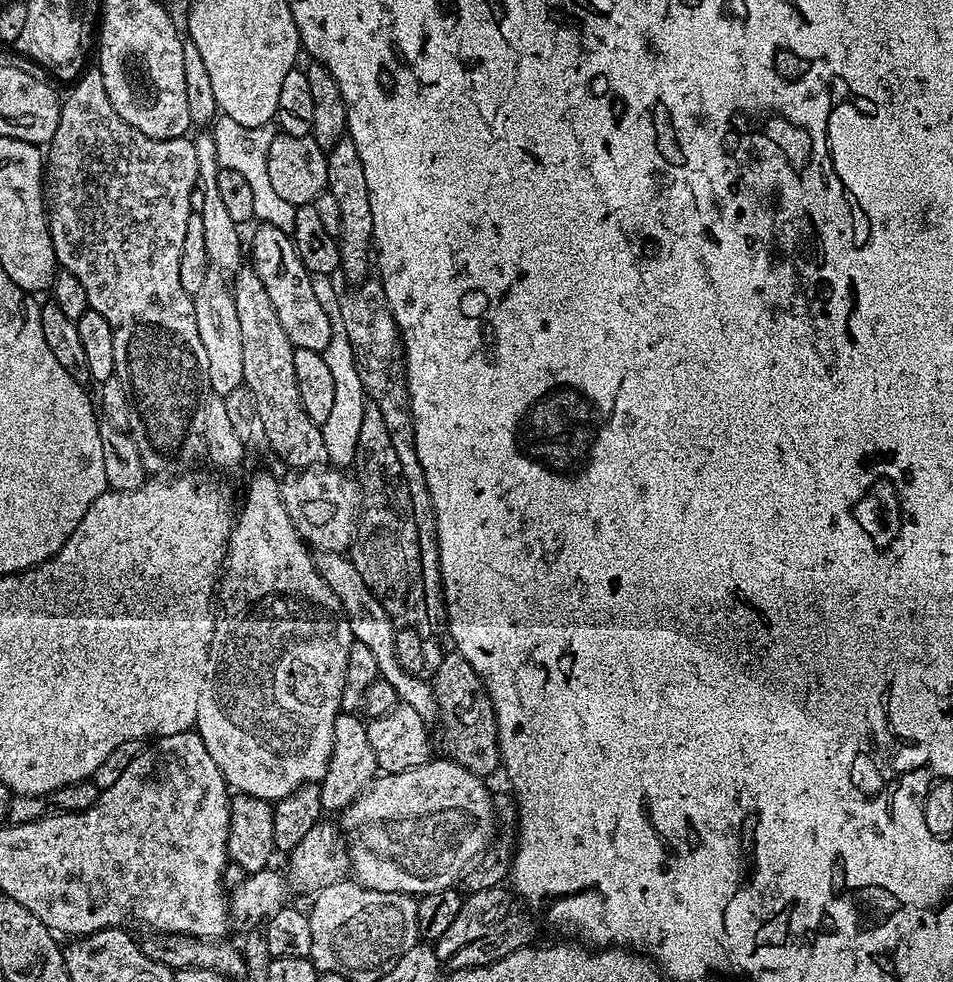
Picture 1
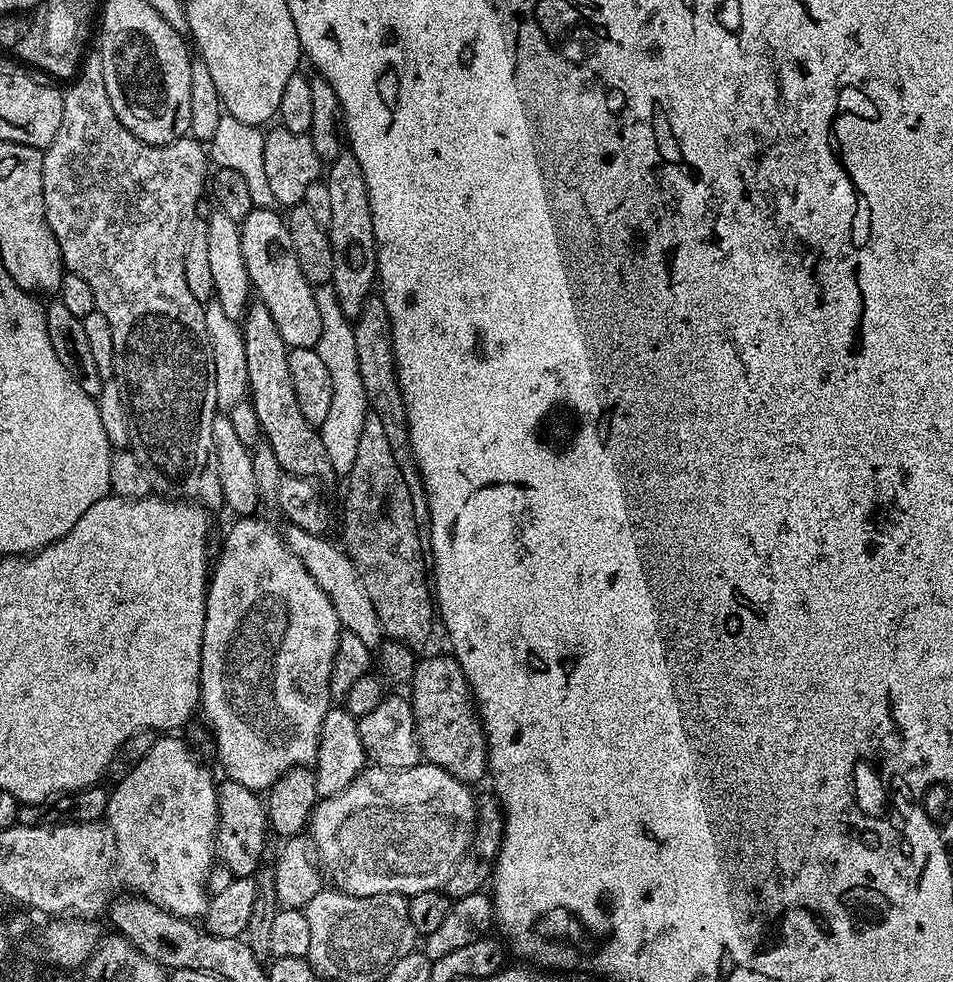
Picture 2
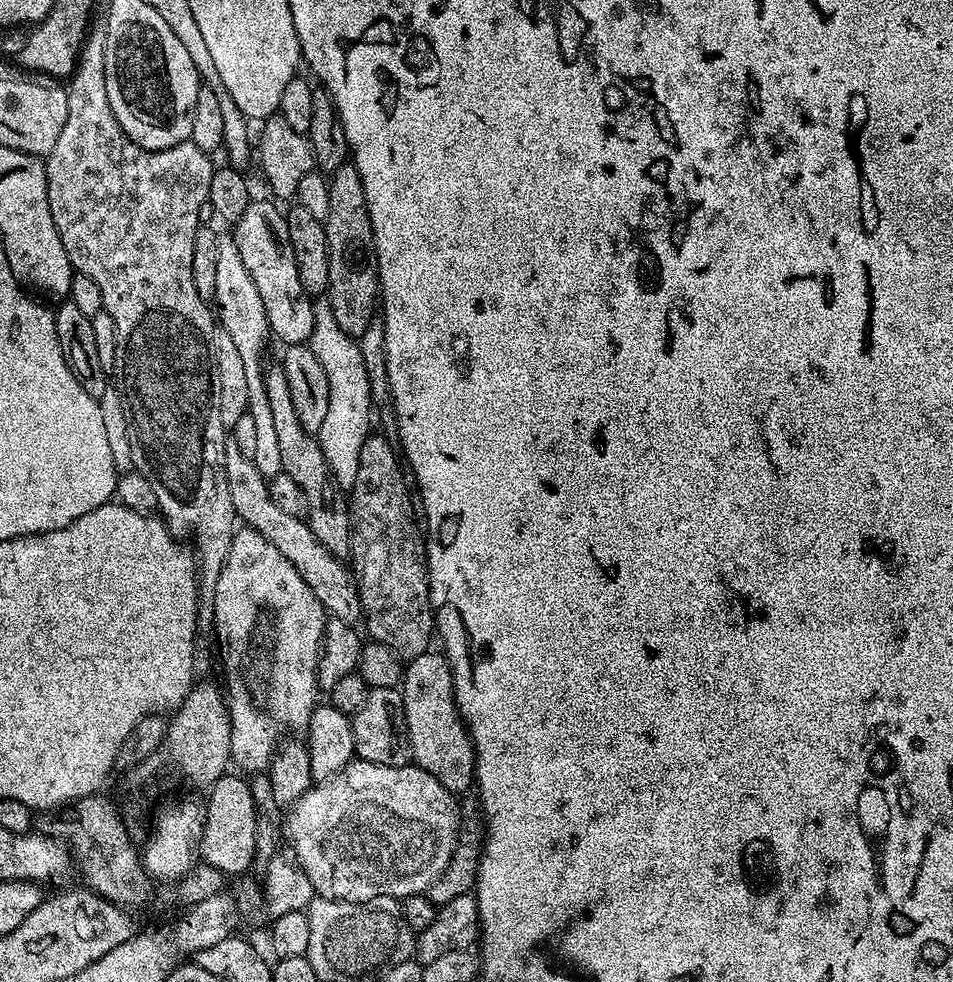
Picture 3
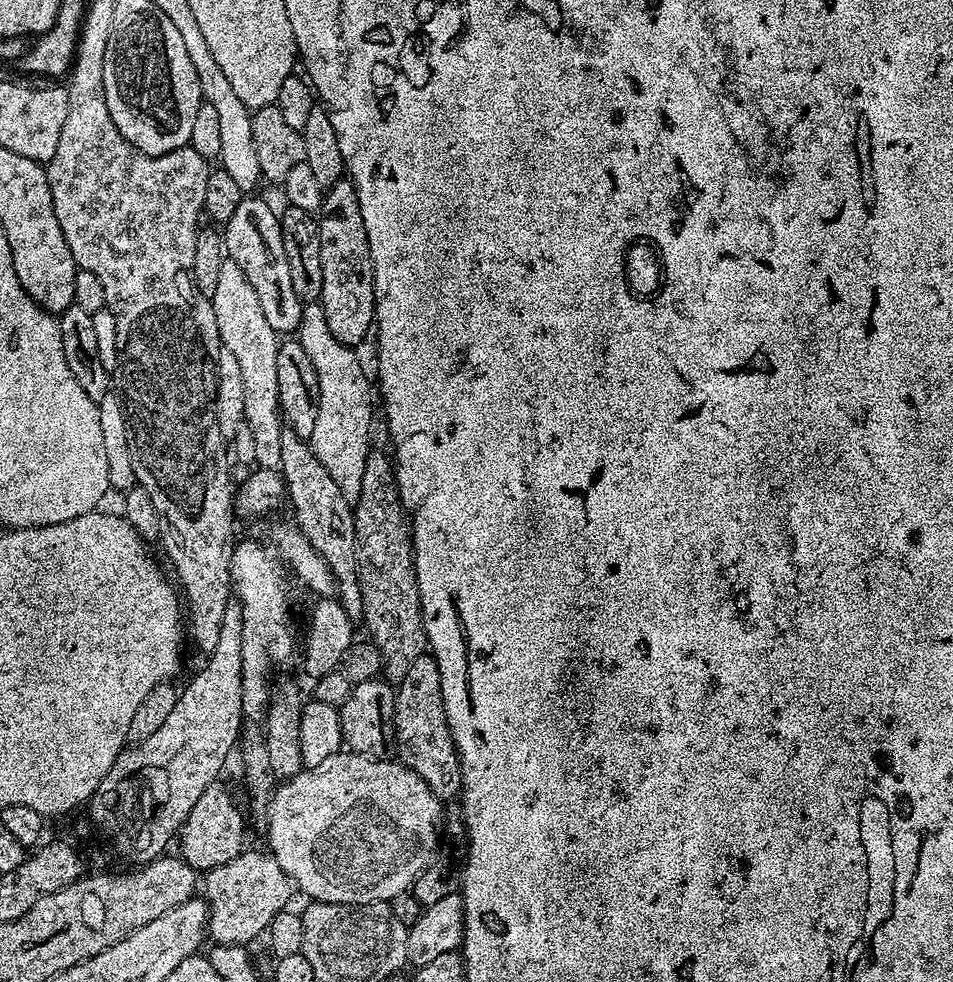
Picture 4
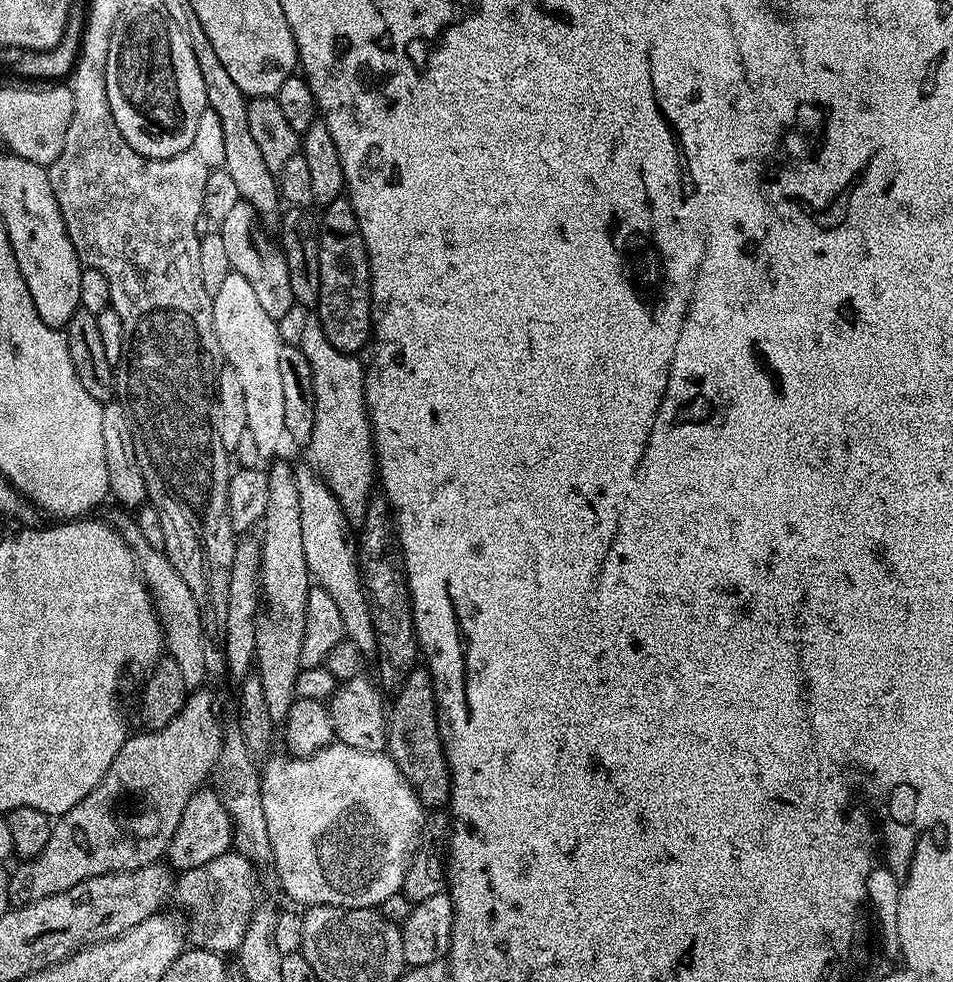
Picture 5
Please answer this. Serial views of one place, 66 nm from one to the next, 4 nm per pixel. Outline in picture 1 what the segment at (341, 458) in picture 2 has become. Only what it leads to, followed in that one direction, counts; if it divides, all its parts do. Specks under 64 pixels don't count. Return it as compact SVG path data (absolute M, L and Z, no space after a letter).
M332 276L312 277L314 294L318 297L318 303L322 305L322 310L326 310L332 323L330 346L326 346L323 354L326 358L326 367L330 370L330 374L334 374L334 406L330 415L326 417L326 422L320 425L320 429L322 430L322 439L326 441L328 464L344 470L355 465L356 462L358 429L362 426L362 410L366 403L366 397L362 378L358 378L358 366L354 366L354 350L350 350L350 338L346 338L346 326L342 326L342 318L340 317L341 293L336 292L332 282L334 282Z

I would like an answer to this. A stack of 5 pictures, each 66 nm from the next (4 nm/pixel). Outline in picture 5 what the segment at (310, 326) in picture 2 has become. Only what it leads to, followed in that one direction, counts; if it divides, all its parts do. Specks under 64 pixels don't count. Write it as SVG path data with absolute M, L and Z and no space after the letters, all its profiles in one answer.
M240 200L238 206L234 206L226 218L222 218L218 231L226 249L226 255L230 257L232 271L242 274L242 278L250 282L254 295L258 298L259 304L266 309L266 314L270 314L270 318L284 322L288 311L294 308L290 290L290 270L286 270L283 266L268 268L259 246L256 245L256 224L258 225L258 217L255 210L246 201Z

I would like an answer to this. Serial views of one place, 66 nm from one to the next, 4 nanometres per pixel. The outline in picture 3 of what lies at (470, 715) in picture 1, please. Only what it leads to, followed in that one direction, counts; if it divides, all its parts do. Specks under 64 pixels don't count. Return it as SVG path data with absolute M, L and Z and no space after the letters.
M436 650L418 654L418 658L403 665L403 679L398 687L411 763L426 770L426 774L434 774L434 778L438 778L438 782L453 794L471 789L476 778L476 747L456 709L454 682L447 658Z

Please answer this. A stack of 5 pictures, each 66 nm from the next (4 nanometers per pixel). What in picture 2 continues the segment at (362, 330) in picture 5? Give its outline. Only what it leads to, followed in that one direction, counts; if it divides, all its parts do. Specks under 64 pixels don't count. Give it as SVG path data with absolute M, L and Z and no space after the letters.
M350 150L338 154L326 168L326 183L330 190L332 219L328 227L330 246L334 250L334 274L332 289L336 291L338 306L350 318L355 318L362 306L373 295L378 280L376 270L376 239L374 222L370 214L370 194L362 178L362 166Z

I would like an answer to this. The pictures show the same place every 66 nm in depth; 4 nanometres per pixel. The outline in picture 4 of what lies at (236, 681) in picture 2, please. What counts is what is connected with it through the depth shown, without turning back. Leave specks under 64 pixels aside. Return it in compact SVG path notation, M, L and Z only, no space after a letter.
M244 540L241 544L239 541L232 549L230 562L234 600L242 610L242 716L245 721L250 720L248 722L263 721L268 707L270 685L274 680L272 671L298 652L298 636L296 640L296 632L291 628L292 612L288 609L288 584L280 573L281 565L274 559L273 553L265 548L256 540Z

